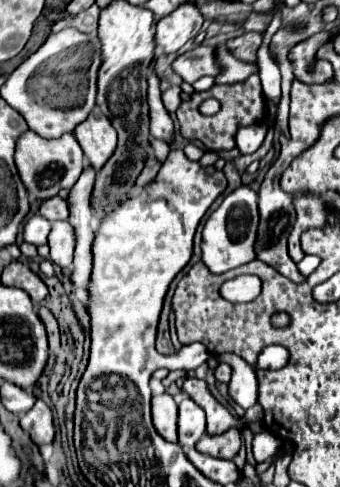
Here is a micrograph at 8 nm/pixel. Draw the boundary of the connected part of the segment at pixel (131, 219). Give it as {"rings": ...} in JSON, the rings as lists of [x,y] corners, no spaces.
{"rings":[[[172,149],[166,163],[162,165],[162,173],[156,175],[156,179],[148,187],[144,187],[138,195],[126,199],[102,221],[92,245],[94,267],[92,267],[90,307],[88,307],[92,319],[92,347],[90,347],[88,367],[82,375],[84,383],[92,383],[92,379],[98,379],[100,375],[106,373],[116,373],[130,379],[138,387],[142,399],[150,399],[148,381],[156,369],[192,371],[208,359],[208,351],[202,343],[184,345],[180,351],[172,355],[162,355],[154,347],[154,337],[168,285],[190,261],[196,227],[204,217],[204,213],[208,211],[208,207],[226,189],[226,185],[228,181],[220,169],[216,169],[214,165],[202,167],[198,161],[190,161],[182,149]]]}

